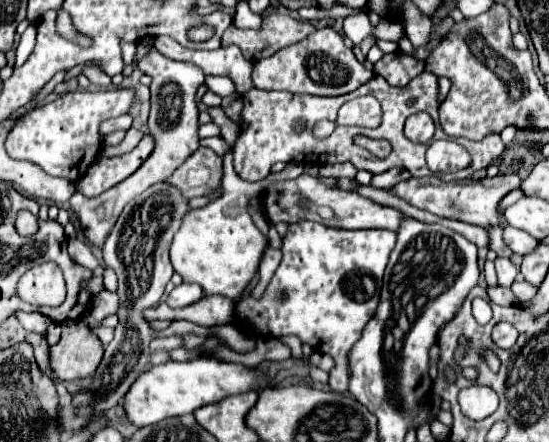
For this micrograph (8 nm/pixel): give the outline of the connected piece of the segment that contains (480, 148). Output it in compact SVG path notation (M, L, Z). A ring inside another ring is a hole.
M488 135L482 141L468 141L468 139L458 139L458 143L462 147L466 147L472 155L472 165L470 169L458 171L458 173L450 173L450 175L440 175L440 177L450 177L450 179L468 179L472 177L474 171L478 169L486 169L496 157L502 155L504 145L500 141L500 135Z

